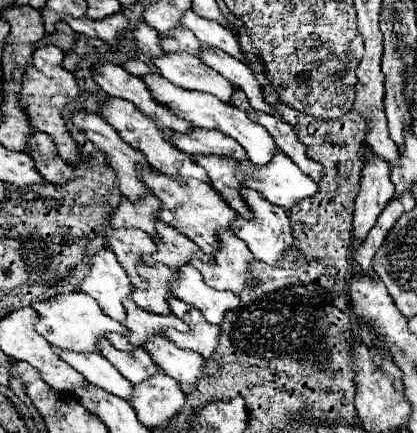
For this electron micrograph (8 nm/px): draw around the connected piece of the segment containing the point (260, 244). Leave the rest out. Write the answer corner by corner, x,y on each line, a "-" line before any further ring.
243,187
241,197
245,197
245,203
249,205
249,209
253,213
253,219
237,217
237,221
233,221
231,231
237,237
241,237
241,241
245,241
245,245
249,245
249,251
253,253
253,257
257,257
257,259
261,259
261,261
265,261
269,265
275,265
293,243
291,227
289,227
289,215
285,213
285,209
265,201
257,191
251,191
251,189

